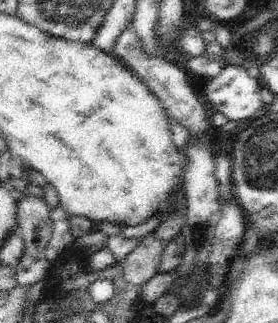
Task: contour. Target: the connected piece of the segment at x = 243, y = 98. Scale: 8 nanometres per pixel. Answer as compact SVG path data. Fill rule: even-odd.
M243 65L223 66L219 75L210 78L205 88L206 101L213 103L215 111L223 113L228 121L245 121L261 109L261 85L257 77L251 77Z

